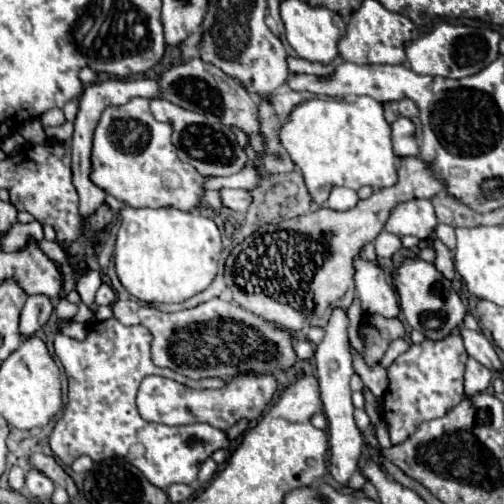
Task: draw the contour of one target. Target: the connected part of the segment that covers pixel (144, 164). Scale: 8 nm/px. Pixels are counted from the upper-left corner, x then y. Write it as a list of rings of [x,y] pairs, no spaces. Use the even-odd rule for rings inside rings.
[[[130,98],[122,106],[104,110],[94,132],[90,178],[132,208],[174,206],[184,212],[192,212],[202,204],[204,182],[208,180],[194,166],[180,162],[172,144],[172,126],[152,118],[146,98]]]

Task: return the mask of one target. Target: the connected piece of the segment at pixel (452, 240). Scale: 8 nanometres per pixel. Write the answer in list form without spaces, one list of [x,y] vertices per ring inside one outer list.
[[[438,224],[436,230],[434,230],[434,236],[440,238],[448,248],[454,250],[454,244],[456,244],[456,236],[454,236],[454,228],[448,226],[448,224]]]

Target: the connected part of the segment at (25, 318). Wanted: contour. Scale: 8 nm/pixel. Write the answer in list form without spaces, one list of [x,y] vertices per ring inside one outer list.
[[[42,294],[28,296],[20,314],[20,332],[24,336],[34,336],[50,320],[52,310],[54,310],[52,302]]]

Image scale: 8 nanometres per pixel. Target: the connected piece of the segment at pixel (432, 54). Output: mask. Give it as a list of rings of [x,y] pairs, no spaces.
[[[440,22],[432,32],[406,44],[406,62],[408,66],[422,76],[444,76],[444,78],[464,78],[478,74],[484,66],[492,64],[498,58],[500,34],[490,28],[472,28],[472,26],[452,26]]]

